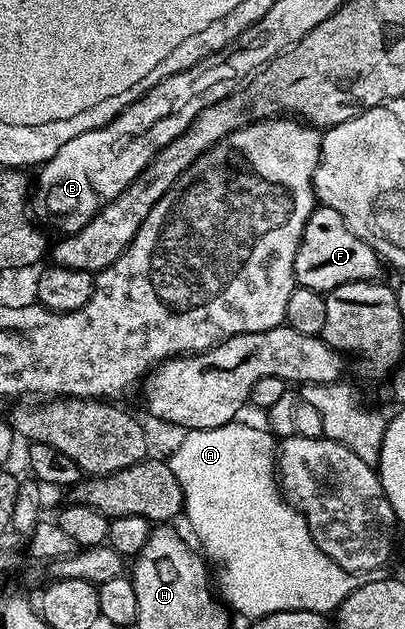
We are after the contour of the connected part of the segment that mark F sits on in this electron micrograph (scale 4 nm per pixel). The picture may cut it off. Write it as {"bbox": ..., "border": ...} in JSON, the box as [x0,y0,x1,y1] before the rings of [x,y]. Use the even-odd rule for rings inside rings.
{"bbox":[293,205,383,292],"border":[[[318,205],[311,212],[295,252],[293,277],[296,285],[328,292],[348,282],[371,282],[378,277],[383,263],[372,246],[363,244],[355,232],[347,228],[343,216],[333,208]]]}

